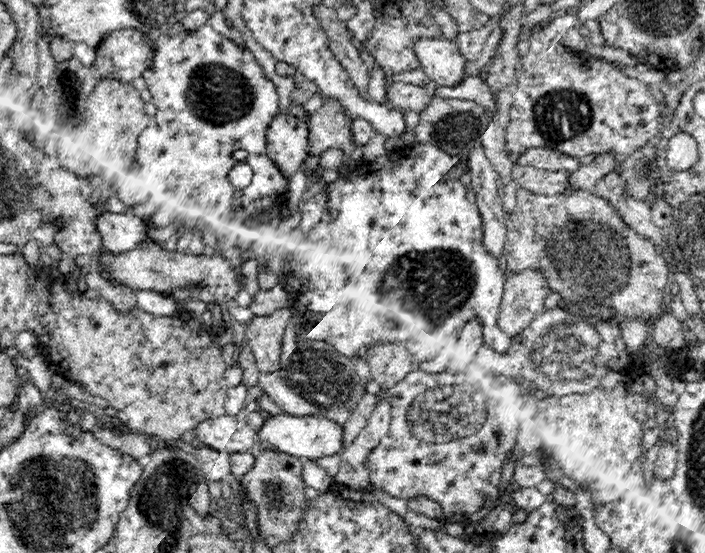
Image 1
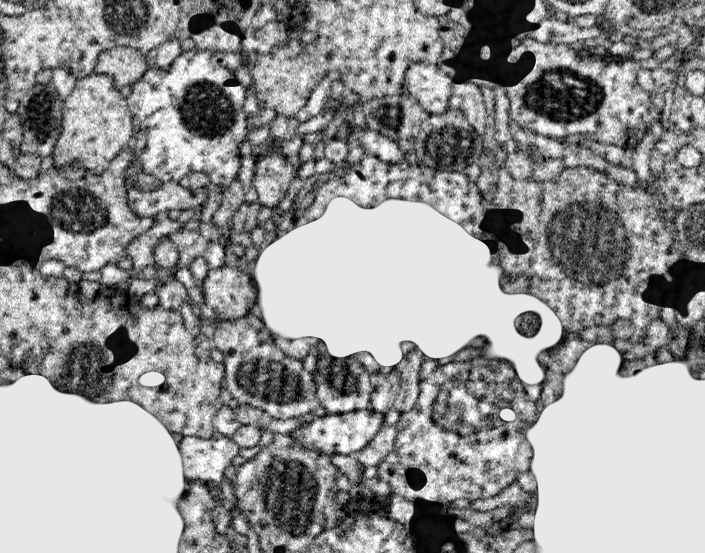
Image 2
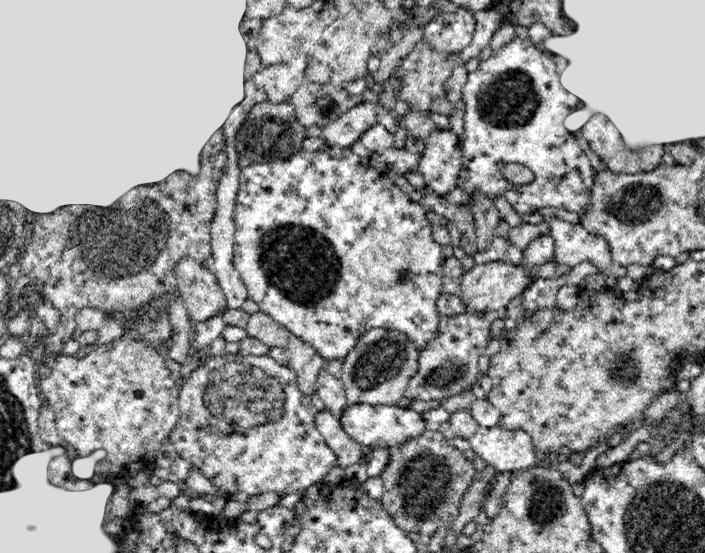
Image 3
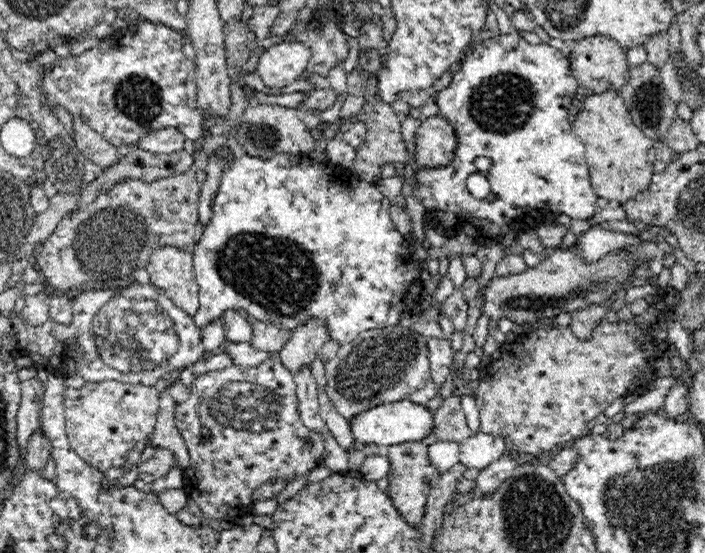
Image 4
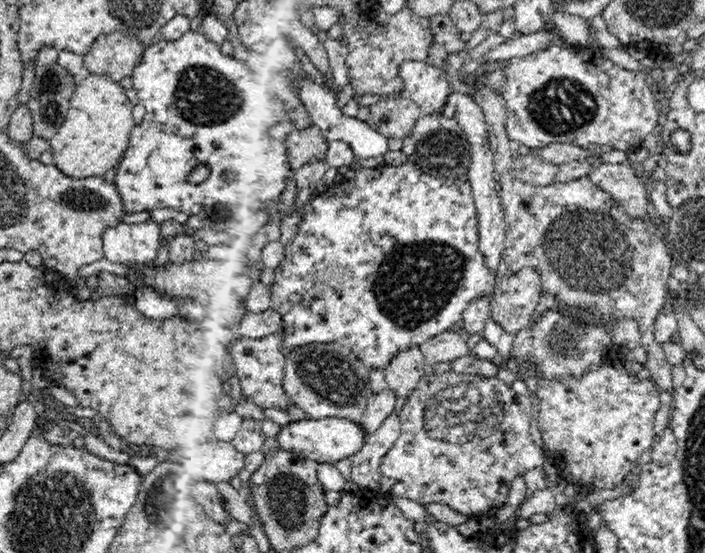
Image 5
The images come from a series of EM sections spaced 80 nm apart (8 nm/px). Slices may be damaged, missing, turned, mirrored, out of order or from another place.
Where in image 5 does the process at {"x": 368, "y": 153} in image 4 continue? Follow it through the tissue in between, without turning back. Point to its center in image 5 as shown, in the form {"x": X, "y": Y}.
{"x": 303, "y": 146}

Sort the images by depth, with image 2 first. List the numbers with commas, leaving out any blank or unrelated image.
2, 3, 5, 1, 4

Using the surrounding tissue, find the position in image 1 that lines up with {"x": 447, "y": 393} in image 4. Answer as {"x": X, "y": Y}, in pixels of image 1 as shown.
{"x": 260, "y": 376}

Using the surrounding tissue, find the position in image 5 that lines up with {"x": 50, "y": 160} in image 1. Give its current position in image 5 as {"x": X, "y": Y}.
{"x": 49, "y": 169}

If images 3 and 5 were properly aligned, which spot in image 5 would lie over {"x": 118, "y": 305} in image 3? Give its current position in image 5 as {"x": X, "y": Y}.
{"x": 593, "y": 321}

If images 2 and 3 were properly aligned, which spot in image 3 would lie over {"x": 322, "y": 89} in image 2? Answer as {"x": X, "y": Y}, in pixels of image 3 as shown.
{"x": 391, "y": 82}

